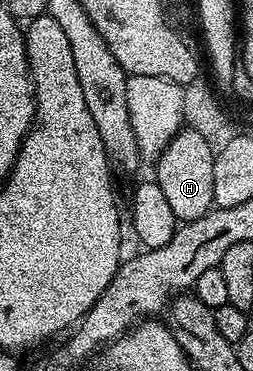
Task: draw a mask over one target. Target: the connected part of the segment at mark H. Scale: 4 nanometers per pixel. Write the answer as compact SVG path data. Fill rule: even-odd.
M181 129L168 142L155 165L154 179L162 189L163 196L169 201L171 212L174 212L180 223L198 219L214 207L214 150L197 131Z

